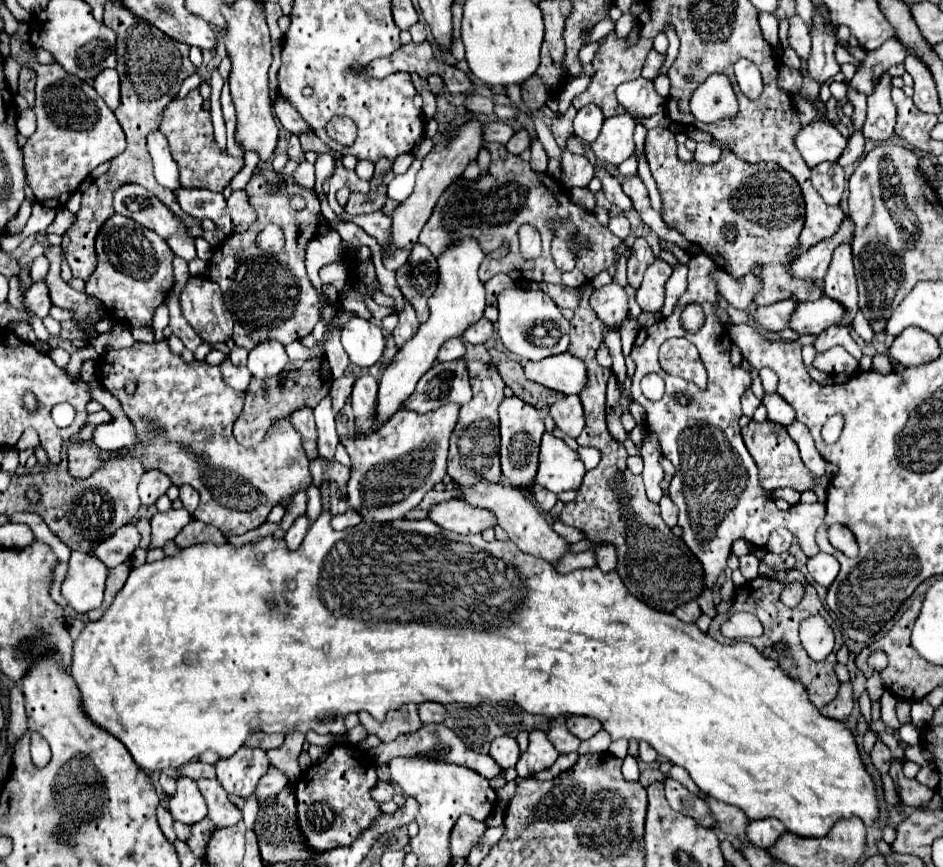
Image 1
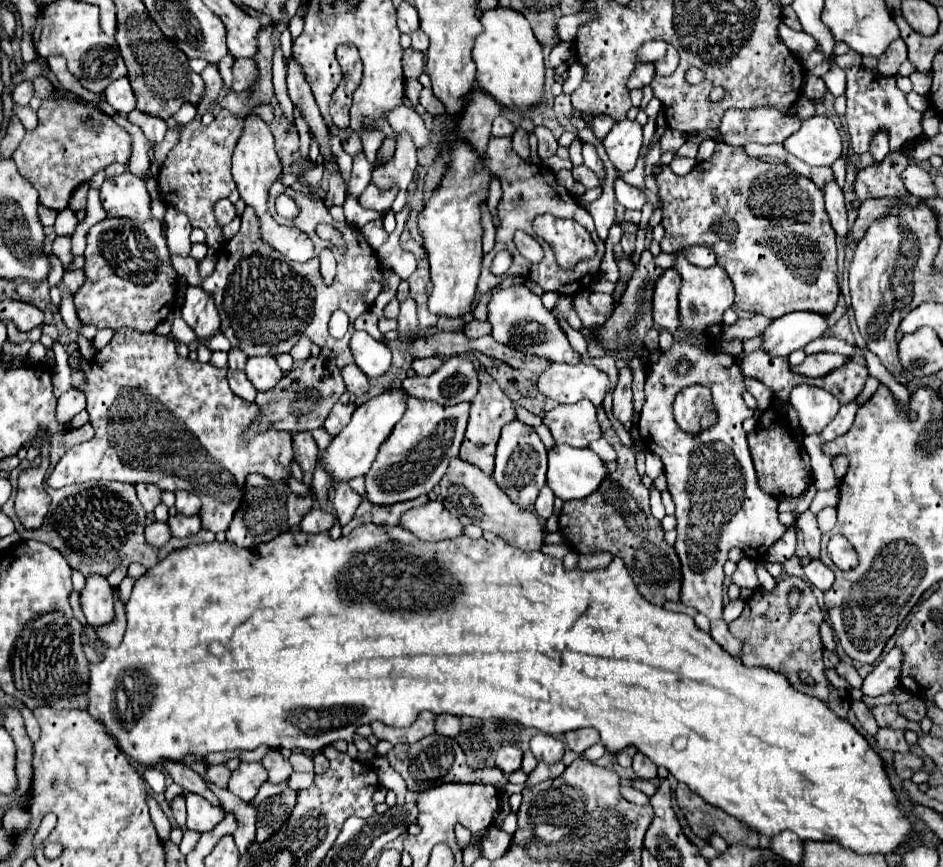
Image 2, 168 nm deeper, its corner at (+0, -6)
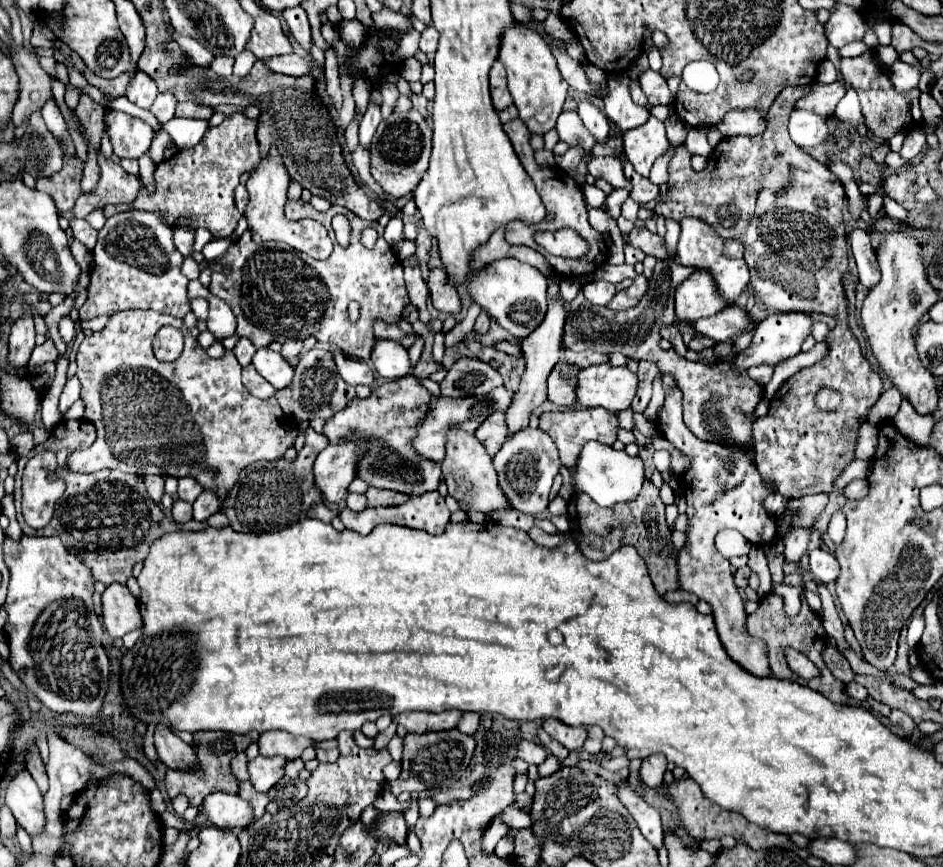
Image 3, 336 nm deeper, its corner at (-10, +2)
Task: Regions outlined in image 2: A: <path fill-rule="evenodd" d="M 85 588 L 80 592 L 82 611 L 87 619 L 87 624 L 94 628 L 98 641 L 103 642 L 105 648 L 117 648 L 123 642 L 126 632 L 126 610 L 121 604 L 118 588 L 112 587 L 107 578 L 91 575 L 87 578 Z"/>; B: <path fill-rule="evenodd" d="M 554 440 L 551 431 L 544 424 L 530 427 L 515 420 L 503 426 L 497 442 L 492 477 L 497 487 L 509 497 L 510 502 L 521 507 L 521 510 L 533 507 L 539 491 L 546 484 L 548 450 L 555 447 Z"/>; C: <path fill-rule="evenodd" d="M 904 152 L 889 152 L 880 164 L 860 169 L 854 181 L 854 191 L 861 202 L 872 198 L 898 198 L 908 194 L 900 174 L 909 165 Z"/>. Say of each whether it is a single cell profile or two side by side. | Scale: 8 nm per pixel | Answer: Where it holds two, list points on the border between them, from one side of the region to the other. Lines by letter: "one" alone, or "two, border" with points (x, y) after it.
A: two, border (114, 588), (114, 619), (94, 628)
B: two, border (532, 427), (531, 429), (548, 449)
C: one

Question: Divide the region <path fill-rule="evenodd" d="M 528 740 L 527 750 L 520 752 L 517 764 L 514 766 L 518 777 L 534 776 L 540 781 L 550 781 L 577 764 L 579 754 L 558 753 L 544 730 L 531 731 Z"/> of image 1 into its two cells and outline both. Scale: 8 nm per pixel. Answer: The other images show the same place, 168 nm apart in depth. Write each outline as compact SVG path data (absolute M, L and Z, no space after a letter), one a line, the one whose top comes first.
M544 730L530 732L526 751L520 752L514 768L518 777L532 777L535 773L544 772L557 761L560 753L554 748Z
M576 752L560 754L557 761L549 769L546 769L544 772L535 773L534 777L540 779L540 781L550 781L558 775L561 775L561 773L565 773L565 771L571 769L571 767L577 764L578 758L579 754Z

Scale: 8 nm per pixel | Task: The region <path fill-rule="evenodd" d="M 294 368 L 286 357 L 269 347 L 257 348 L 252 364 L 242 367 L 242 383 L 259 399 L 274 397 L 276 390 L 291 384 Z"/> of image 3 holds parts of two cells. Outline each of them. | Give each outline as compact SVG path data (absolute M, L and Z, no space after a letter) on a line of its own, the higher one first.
M269 347L257 348L252 365L276 390L282 390L291 384L294 376L294 368L286 357L283 357L280 352L272 351Z
M249 364L242 367L242 383L249 393L259 399L270 399L274 397L276 389L268 383L262 375L259 375L257 369Z

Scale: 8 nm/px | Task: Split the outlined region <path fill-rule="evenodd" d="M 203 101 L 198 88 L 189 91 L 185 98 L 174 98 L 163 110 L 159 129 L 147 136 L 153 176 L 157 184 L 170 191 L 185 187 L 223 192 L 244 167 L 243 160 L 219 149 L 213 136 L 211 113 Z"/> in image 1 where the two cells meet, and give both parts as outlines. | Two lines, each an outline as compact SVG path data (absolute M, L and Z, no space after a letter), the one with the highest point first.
M198 88L189 91L185 98L174 98L166 105L159 127L169 144L171 156L179 166L179 184L187 189L203 188L223 192L229 182L244 167L243 160L219 149L214 138L209 108L203 104Z
M156 130L147 136L147 143L153 176L155 176L157 184L170 191L177 191L181 188L179 166L171 156L168 141L159 130Z

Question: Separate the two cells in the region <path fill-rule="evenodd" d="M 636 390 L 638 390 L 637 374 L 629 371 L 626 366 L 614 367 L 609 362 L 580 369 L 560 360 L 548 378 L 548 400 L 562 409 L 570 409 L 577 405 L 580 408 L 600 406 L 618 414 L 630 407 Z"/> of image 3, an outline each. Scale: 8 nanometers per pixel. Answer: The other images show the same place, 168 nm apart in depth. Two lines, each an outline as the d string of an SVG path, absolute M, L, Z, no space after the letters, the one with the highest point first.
M560 360L548 378L548 400L562 409L577 407L576 382L580 367Z
M609 362L591 365L580 369L576 382L576 402L580 408L603 407L607 411L618 414L630 407L635 392L638 390L636 373L629 371L628 367L614 367Z

